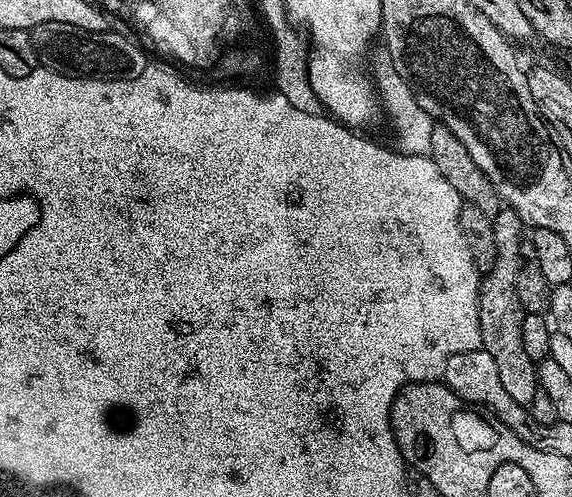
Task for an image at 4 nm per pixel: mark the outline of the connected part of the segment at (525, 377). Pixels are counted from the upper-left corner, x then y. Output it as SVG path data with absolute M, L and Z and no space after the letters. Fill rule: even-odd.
M509 209L499 210L493 216L494 236L496 237L496 261L489 271L481 276L478 285L478 316L480 317L481 350L492 353L496 361L496 373L500 373L500 385L512 401L529 408L532 397L540 390L538 385L538 368L524 350L524 341L520 341L520 325L524 325L524 310L520 297L516 293L516 277L523 254L522 230L524 224L516 212Z

